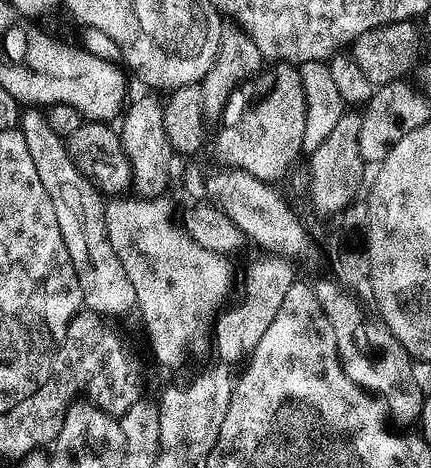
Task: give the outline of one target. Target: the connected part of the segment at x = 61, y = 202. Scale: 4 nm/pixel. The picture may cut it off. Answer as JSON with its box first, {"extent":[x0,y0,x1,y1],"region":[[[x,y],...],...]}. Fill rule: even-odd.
{"extent":[21,110,137,317],"region":[[[24,110],[21,115],[21,130],[25,137],[25,145],[29,145],[29,154],[33,157],[37,177],[41,177],[41,185],[45,185],[49,193],[49,201],[53,201],[57,225],[61,225],[61,237],[65,237],[65,249],[69,249],[69,257],[73,261],[73,269],[81,285],[83,307],[100,317],[127,315],[130,311],[132,314],[137,307],[133,285],[129,276],[125,274],[125,265],[121,265],[107,236],[104,196],[67,156],[64,136],[49,129],[42,110]]]}

